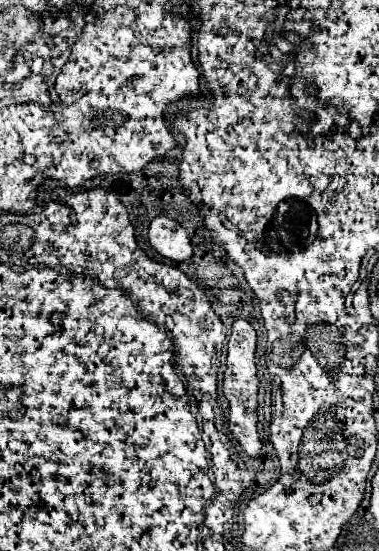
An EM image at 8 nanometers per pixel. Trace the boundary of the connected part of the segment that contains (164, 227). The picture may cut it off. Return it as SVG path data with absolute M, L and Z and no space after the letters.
M158 215L156 219L152 219L148 229L148 243L162 257L176 263L192 257L192 245L190 245L190 237L186 229L164 215Z

